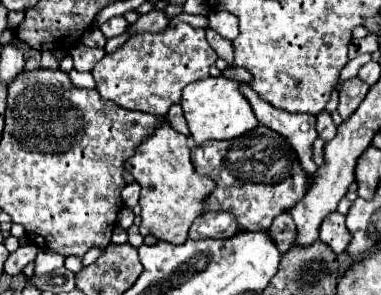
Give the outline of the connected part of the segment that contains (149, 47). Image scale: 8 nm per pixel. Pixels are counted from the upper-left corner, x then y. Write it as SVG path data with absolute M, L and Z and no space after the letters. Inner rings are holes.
M177 25L175 29L167 27L161 33L141 33L129 37L115 53L105 55L91 73L103 99L125 109L167 115L169 105L181 99L181 91L189 83L209 77L209 69L215 61L217 53L207 43L205 29Z

